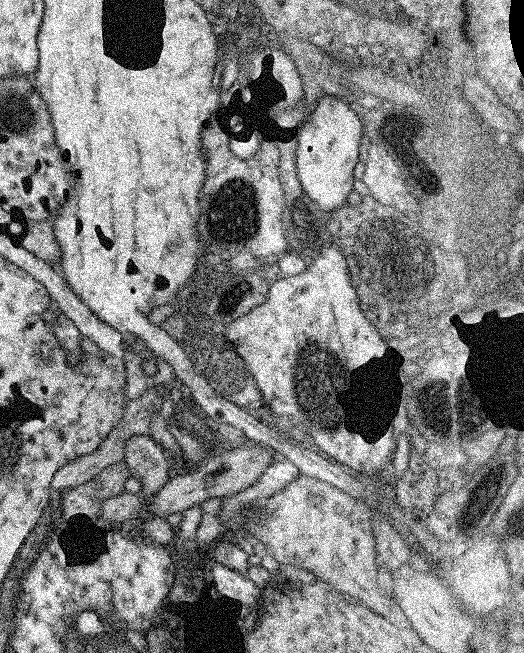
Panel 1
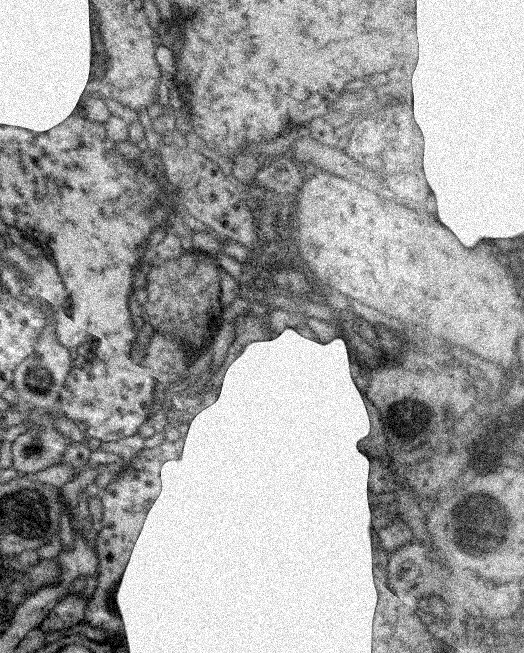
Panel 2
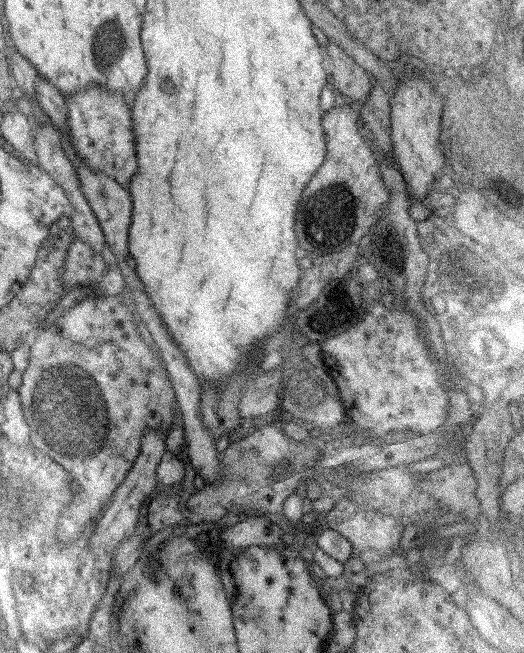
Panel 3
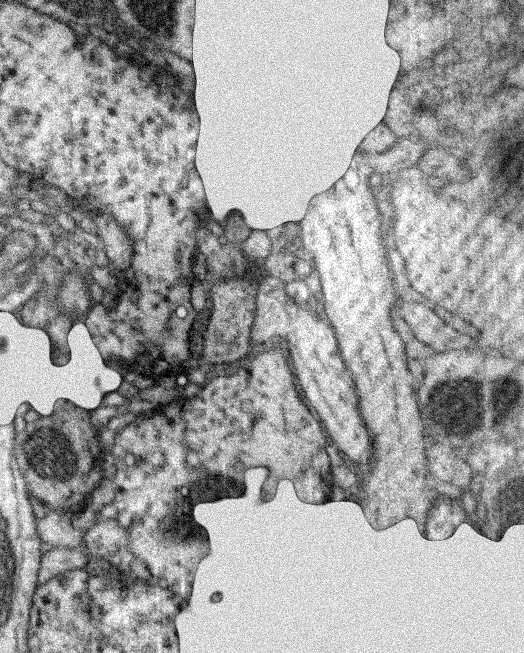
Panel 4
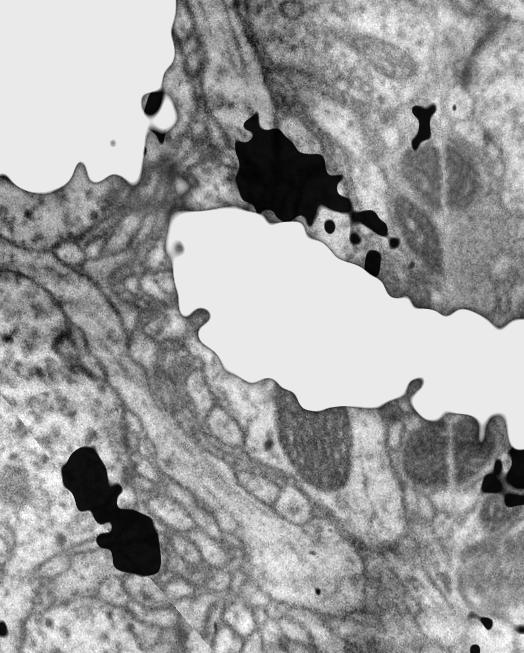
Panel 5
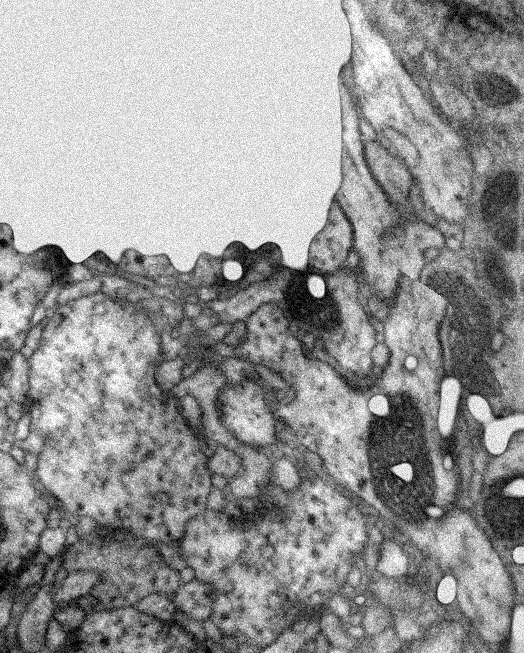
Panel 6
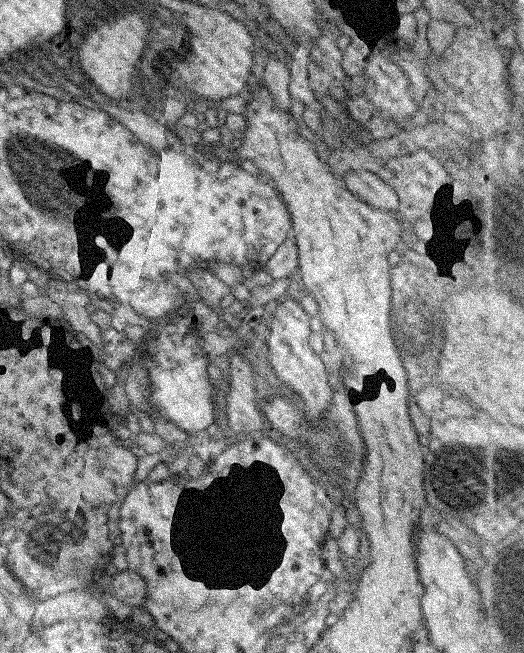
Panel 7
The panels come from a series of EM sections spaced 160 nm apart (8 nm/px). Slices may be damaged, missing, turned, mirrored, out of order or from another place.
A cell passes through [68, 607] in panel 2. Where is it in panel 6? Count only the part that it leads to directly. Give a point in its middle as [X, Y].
[194, 598]

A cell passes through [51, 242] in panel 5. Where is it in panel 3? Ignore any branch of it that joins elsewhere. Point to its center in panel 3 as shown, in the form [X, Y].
[101, 133]

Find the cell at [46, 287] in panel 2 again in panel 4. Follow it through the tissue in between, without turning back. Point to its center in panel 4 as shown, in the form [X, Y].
[116, 240]

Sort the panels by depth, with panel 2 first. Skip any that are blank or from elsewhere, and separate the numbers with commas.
2, 4, 7, 6, 5, 1, 3

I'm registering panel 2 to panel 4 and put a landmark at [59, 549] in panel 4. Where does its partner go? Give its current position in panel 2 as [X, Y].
[48, 610]

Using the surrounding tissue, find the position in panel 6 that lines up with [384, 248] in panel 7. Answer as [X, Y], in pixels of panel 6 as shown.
[416, 242]

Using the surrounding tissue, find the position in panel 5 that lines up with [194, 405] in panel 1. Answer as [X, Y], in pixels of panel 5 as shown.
[191, 451]

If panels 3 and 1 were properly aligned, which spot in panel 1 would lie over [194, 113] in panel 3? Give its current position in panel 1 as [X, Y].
[98, 133]

